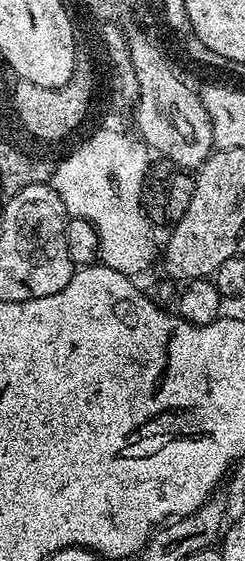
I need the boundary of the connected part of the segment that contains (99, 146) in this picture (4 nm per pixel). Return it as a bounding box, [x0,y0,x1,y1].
[51,131,159,278]

